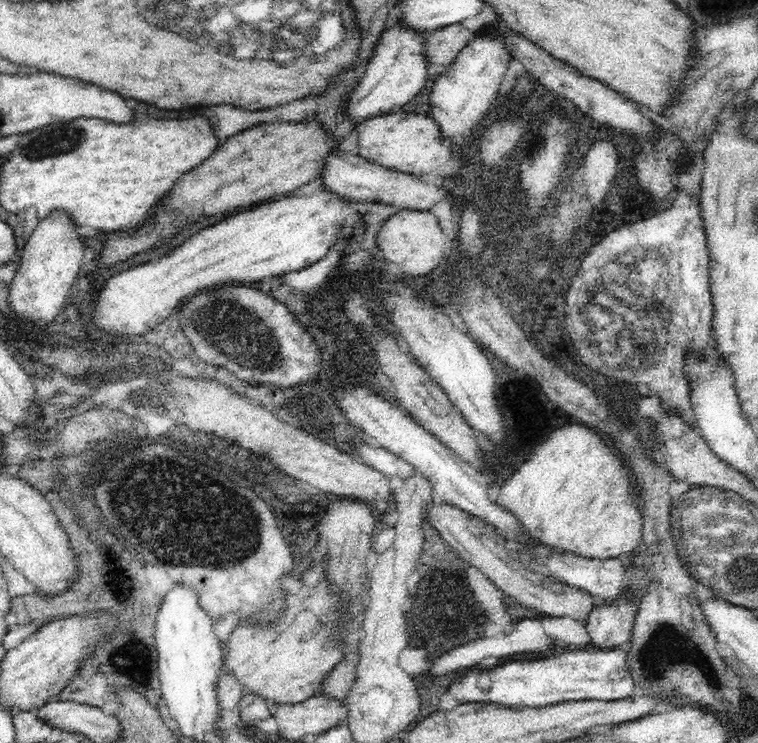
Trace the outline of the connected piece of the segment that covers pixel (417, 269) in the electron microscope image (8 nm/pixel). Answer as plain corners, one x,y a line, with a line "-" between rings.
402,209
396,214
390,215
381,223
379,231
375,236
377,248
384,252
388,262
394,262
405,270
409,276
428,276
430,273
437,272
444,264
444,260
454,248
454,241
440,228
435,214
429,211
418,211
413,209

